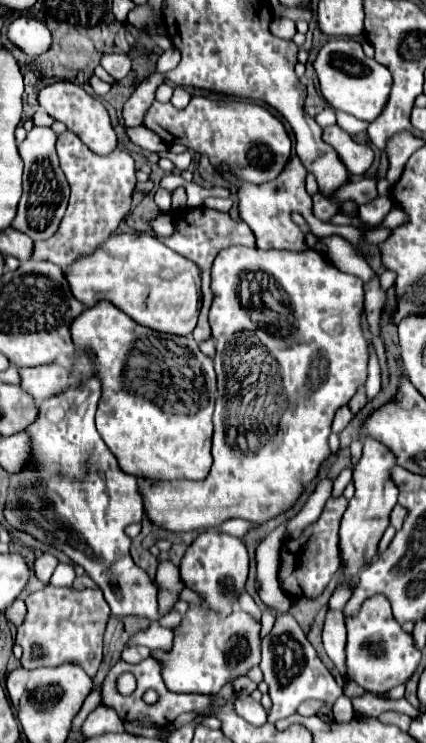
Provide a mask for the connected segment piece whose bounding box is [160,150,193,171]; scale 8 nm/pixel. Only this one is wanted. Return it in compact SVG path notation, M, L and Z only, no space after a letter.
M186 150L181 154L174 154L170 151L165 151L160 153L162 158L168 158L175 166L176 169L180 171L187 170L192 163L193 154Z

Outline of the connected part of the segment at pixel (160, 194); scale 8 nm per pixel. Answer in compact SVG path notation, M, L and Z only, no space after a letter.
M158 189L156 195L154 195L154 201L156 205L160 207L160 211L170 211L170 205L172 205L172 195L166 191L166 189Z

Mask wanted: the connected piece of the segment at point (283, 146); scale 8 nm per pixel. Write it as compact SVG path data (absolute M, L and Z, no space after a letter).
M194 95L190 105L184 111L178 111L172 103L154 101L148 107L142 125L158 133L170 145L182 143L196 153L208 155L214 169L228 165L234 177L248 183L274 181L282 173L292 151L292 141L282 121L256 103L212 101Z

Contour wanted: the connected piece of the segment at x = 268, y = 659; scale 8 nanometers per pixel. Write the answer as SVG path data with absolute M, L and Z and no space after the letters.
M288 613L276 617L274 629L270 631L270 635L262 639L260 669L264 673L264 681L268 683L268 693L272 699L268 723L276 723L278 719L290 717L292 713L296 713L298 705L304 699L322 699L334 703L342 695L340 685L334 681L332 673L324 667L324 663L314 653L314 647L302 633L300 625Z

